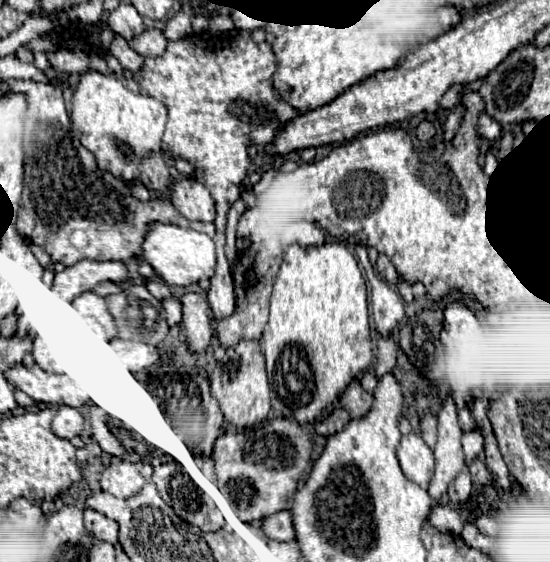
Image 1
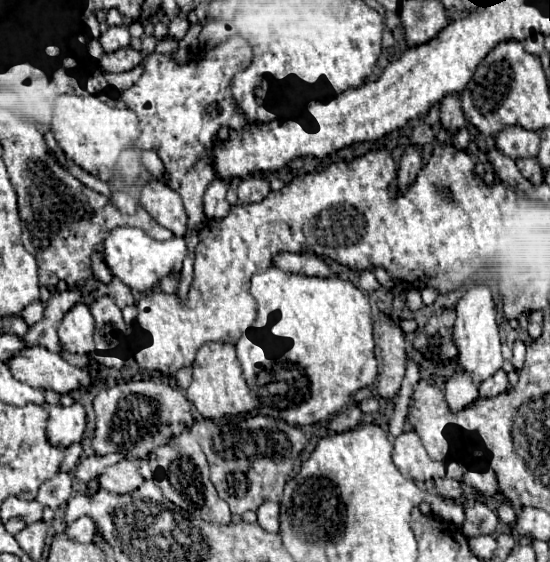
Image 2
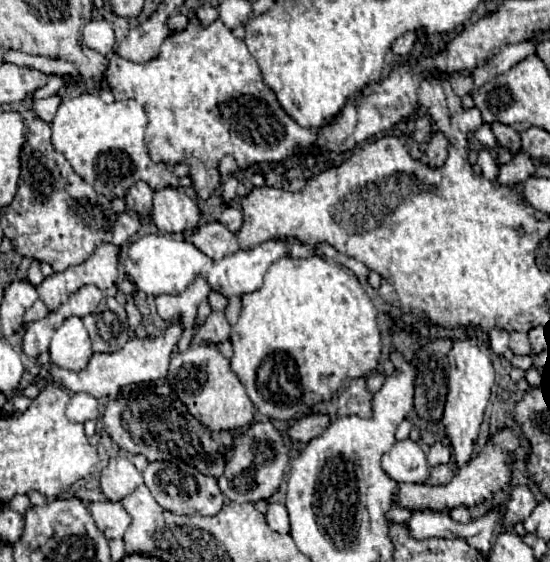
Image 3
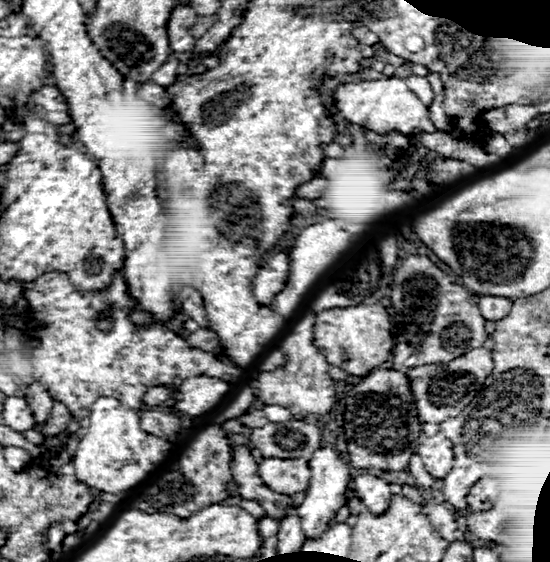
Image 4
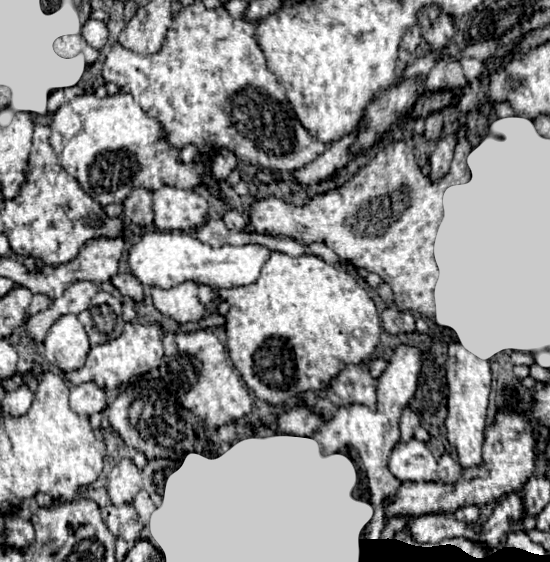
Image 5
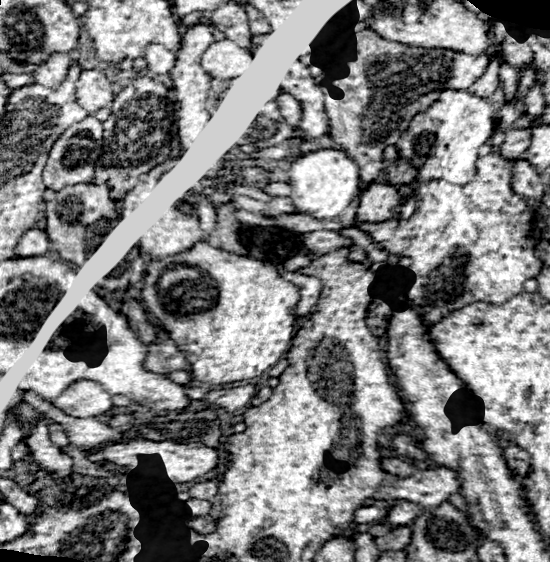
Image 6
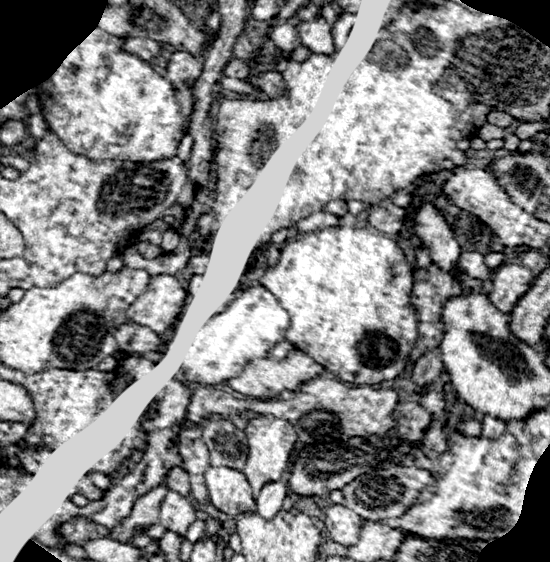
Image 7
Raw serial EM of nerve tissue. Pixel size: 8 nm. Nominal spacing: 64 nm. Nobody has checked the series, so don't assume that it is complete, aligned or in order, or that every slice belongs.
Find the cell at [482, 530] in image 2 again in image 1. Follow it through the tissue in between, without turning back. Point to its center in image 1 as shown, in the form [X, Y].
[487, 525]

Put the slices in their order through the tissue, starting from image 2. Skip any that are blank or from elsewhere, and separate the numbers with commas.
2, 4, 1, 6, 3, 5, 7

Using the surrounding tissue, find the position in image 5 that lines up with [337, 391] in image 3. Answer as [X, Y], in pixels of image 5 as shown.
[337, 377]

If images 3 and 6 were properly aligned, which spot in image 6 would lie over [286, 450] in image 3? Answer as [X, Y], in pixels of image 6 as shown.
[110, 282]

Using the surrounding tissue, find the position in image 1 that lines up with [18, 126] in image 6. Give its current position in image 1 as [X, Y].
[166, 554]

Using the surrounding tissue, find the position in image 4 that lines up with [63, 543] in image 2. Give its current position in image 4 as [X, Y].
[494, 522]

